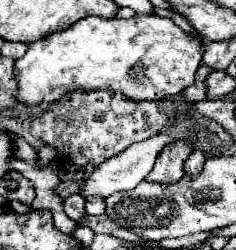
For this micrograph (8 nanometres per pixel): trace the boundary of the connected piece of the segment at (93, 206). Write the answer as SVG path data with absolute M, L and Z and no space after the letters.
M89 196L86 199L85 210L89 215L101 215L105 212L105 198Z

